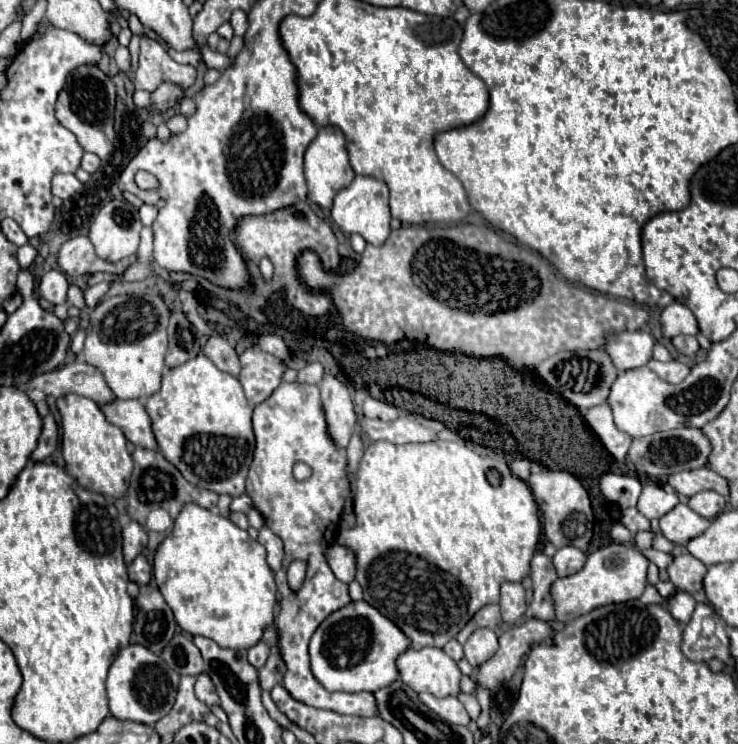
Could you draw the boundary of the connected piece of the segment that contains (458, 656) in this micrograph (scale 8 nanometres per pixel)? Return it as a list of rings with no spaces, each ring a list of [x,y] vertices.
[[[457,639],[449,641],[449,643],[443,647],[443,651],[445,651],[451,659],[455,659],[455,661],[461,661],[461,659],[463,659],[463,647],[461,647],[461,643],[459,643]]]

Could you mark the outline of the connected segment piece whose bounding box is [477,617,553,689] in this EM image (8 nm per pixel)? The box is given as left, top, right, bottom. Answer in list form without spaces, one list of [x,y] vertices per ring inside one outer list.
[[[529,617],[523,619],[523,623],[513,625],[499,639],[499,651],[479,667],[477,675],[477,683],[487,689],[495,689],[503,679],[511,677],[519,667],[523,655],[531,651],[533,643],[553,645],[553,629],[547,621]]]

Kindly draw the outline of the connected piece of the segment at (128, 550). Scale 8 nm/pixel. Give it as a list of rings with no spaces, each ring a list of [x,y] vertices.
[[[131,521],[123,529],[123,555],[127,565],[145,549],[145,545],[147,545],[147,531],[137,521]]]

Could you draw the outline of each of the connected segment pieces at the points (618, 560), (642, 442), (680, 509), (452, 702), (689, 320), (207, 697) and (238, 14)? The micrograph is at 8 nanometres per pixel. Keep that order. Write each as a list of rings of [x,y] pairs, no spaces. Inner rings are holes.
[[[611,543],[603,549],[597,549],[587,557],[587,563],[581,571],[569,577],[561,577],[551,585],[557,609],[557,621],[567,623],[603,605],[639,599],[647,585],[647,567],[649,559],[631,545]]]
[[[679,427],[679,429],[633,439],[633,445],[629,449],[629,459],[637,467],[639,475],[647,475],[651,479],[665,479],[671,473],[705,467],[709,453],[711,453],[711,443],[701,429]]]
[[[679,503],[659,519],[661,533],[675,545],[685,545],[687,541],[699,537],[707,527],[709,521],[697,515],[687,503]]]
[[[421,693],[419,699],[433,711],[437,713],[437,717],[441,717],[441,721],[445,721],[447,725],[467,725],[469,723],[469,715],[463,707],[463,703],[457,697],[433,697],[429,693]]]
[[[671,303],[661,313],[661,331],[671,339],[677,335],[697,335],[699,327],[693,313],[685,305]]]
[[[201,673],[201,675],[197,677],[197,683],[195,683],[195,695],[197,695],[199,701],[207,703],[209,707],[219,705],[219,695],[217,695],[217,691],[215,691],[215,685],[213,685],[211,677],[205,675],[205,673]]]
[[[235,11],[235,13],[231,15],[231,21],[229,21],[229,23],[233,25],[233,29],[235,29],[235,35],[243,35],[243,33],[247,31],[247,27],[249,27],[247,13],[245,13],[245,11]]]

